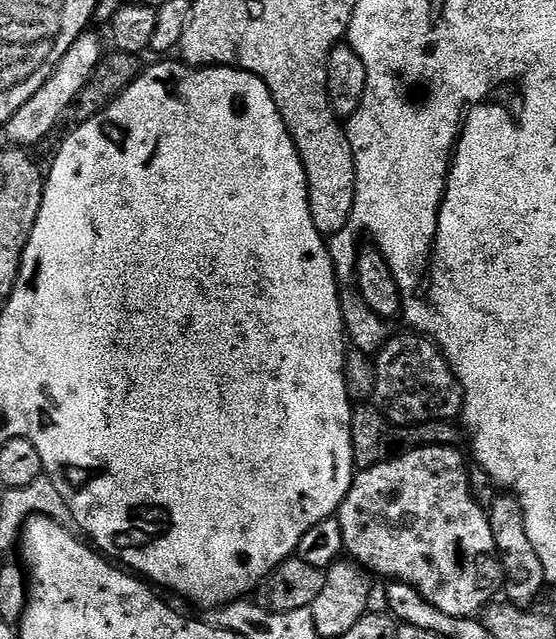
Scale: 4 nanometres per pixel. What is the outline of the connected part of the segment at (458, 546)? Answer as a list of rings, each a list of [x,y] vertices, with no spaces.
[[[430,444],[424,448],[413,448],[409,452],[401,452],[391,460],[381,462],[372,468],[356,471],[355,481],[351,483],[349,494],[339,508],[337,519],[341,526],[341,538],[346,555],[358,565],[362,565],[368,573],[374,574],[376,577],[378,577],[377,575],[388,576],[386,578],[388,581],[413,586],[423,595],[423,599],[429,601],[437,610],[441,610],[445,614],[471,618],[482,613],[485,607],[492,603],[493,597],[491,595],[497,592],[501,584],[501,561],[493,538],[493,530],[489,526],[487,512],[475,501],[471,493],[469,478],[467,477],[469,464],[463,461],[463,456],[458,452],[459,450],[458,447],[446,444]]]

